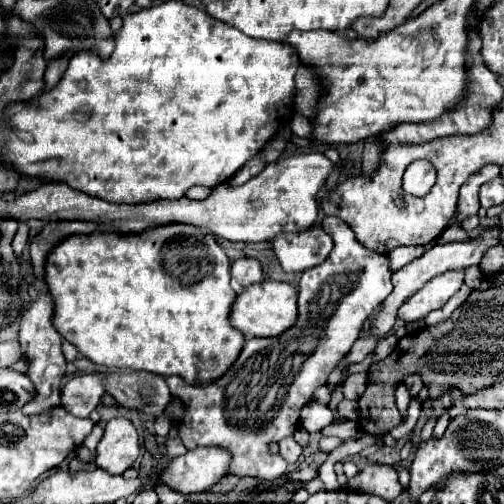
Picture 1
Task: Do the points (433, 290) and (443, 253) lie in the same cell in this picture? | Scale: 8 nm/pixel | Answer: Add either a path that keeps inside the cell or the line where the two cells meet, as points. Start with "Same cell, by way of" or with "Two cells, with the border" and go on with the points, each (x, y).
Two cells, with the border (398, 317), (399, 308), (409, 298), (412, 298), (413, 294), (416, 294), (431, 278), (451, 270), (464, 269)

